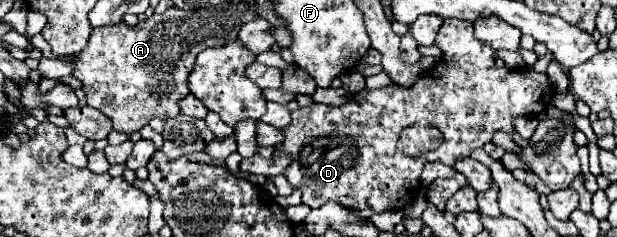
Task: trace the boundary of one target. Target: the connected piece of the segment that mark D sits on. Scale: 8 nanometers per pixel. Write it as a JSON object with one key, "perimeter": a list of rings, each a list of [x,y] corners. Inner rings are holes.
{"perimeter":[[[444,20],[436,46],[444,52],[444,60],[436,64],[436,74],[422,76],[412,88],[400,88],[396,84],[368,90],[368,100],[358,100],[356,96],[338,108],[328,104],[312,104],[308,108],[298,108],[292,112],[292,122],[284,128],[284,142],[276,146],[274,156],[288,156],[294,162],[288,166],[284,176],[302,192],[302,202],[310,208],[318,208],[330,200],[342,206],[354,206],[360,218],[370,218],[386,210],[404,210],[408,202],[416,198],[420,172],[424,162],[440,160],[446,166],[454,166],[456,158],[466,158],[474,148],[482,148],[490,142],[492,132],[502,130],[510,134],[514,130],[512,120],[516,116],[536,116],[544,110],[544,96],[548,102],[552,96],[552,86],[546,74],[536,72],[530,66],[508,70],[494,66],[494,50],[476,40],[472,34],[472,22],[464,20]],[[426,122],[438,134],[418,134],[416,124]]]}

